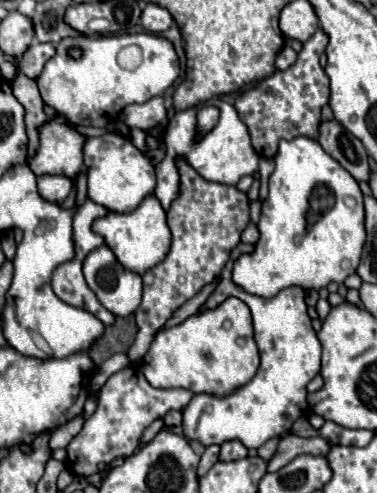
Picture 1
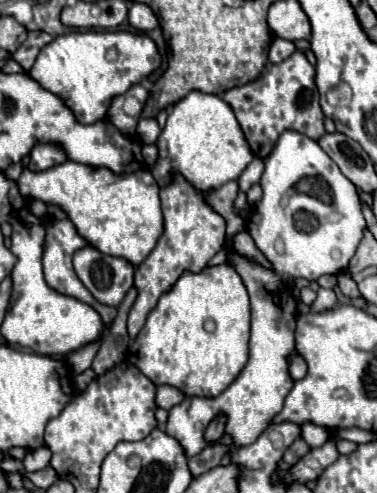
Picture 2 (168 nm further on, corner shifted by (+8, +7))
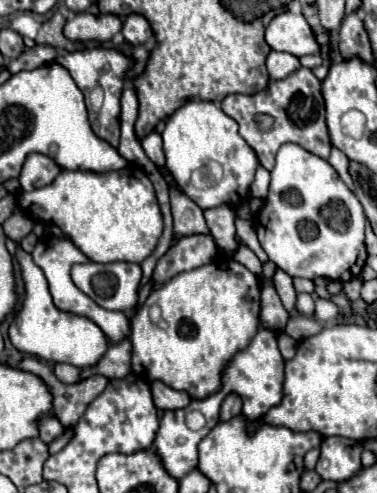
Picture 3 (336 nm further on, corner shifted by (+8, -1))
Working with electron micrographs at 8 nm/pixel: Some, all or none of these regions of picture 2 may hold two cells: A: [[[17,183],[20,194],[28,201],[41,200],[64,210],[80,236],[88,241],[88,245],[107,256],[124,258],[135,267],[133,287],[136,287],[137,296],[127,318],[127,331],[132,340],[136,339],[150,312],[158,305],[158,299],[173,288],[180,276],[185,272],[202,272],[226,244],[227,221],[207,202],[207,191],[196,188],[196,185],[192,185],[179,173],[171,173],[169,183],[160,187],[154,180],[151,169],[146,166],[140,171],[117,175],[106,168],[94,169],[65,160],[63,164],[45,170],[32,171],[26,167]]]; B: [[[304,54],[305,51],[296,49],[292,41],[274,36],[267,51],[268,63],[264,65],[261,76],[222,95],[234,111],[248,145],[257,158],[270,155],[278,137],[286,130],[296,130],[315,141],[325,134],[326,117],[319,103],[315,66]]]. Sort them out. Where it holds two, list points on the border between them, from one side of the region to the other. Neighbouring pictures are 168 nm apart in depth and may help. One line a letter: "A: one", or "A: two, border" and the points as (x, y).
A: two, border (160, 187), (158, 194), (163, 216), (163, 229), (153, 248), (141, 262), (134, 266)
B: two, border (296, 49), (281, 61), (268, 62)

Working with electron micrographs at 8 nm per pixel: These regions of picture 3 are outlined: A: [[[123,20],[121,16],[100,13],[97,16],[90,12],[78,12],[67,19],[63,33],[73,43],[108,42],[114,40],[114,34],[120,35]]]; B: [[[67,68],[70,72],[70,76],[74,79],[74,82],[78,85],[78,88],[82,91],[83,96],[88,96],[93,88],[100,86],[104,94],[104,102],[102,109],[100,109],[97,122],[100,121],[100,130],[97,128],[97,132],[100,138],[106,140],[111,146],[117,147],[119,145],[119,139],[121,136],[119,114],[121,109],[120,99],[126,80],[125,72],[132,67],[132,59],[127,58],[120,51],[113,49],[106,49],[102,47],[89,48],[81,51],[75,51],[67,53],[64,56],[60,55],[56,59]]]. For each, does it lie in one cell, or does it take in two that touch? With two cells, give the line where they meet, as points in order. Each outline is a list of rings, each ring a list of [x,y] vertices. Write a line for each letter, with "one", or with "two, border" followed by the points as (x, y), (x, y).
A: one
B: one

